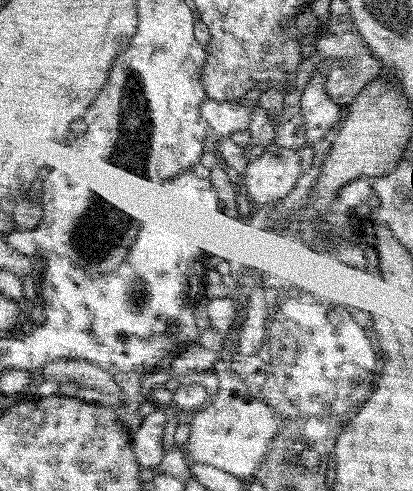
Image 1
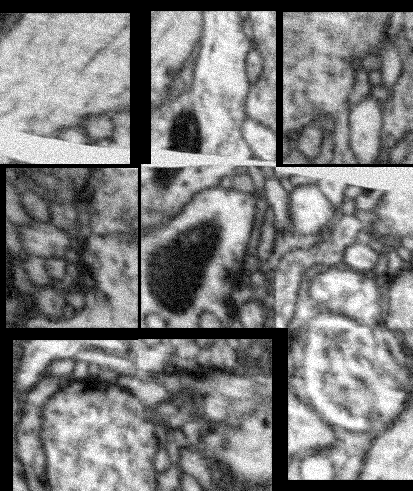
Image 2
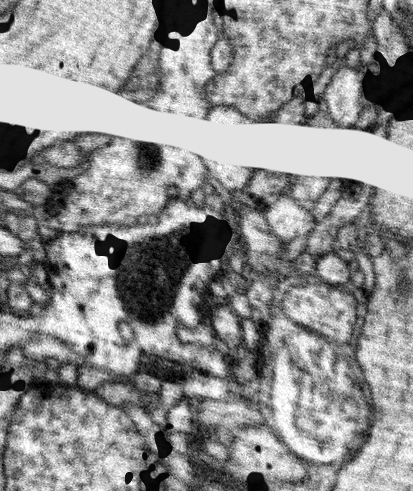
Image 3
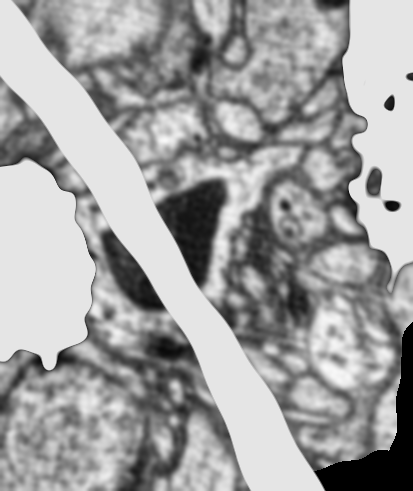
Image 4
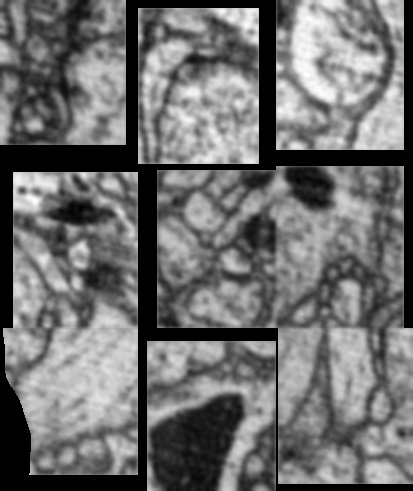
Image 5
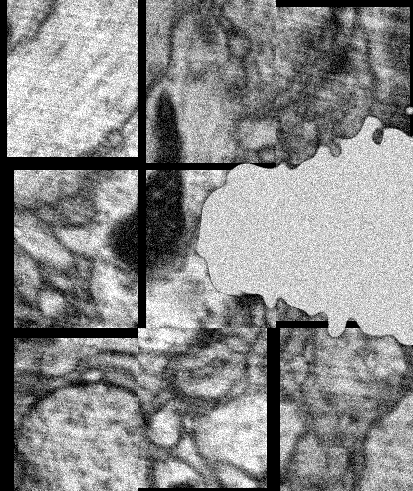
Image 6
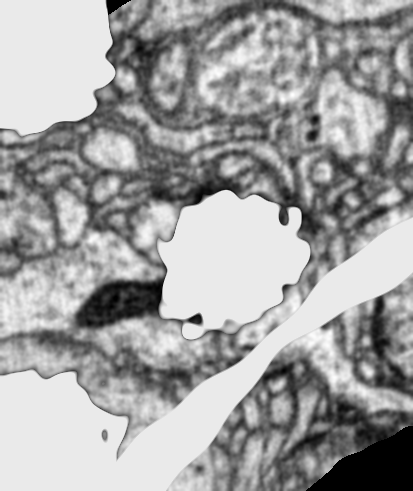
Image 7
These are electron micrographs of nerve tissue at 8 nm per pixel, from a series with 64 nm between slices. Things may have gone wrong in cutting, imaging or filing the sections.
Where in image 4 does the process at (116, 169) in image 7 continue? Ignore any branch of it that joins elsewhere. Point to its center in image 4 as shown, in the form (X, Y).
(323, 174)

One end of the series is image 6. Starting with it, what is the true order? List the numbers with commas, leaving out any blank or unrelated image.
6, 1, 7, 2, 3, 5, 4

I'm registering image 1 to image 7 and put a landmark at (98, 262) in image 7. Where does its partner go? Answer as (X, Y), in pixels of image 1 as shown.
(176, 123)

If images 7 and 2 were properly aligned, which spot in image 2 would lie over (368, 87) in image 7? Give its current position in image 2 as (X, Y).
(292, 461)

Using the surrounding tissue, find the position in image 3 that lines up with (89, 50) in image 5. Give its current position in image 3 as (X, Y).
(72, 233)

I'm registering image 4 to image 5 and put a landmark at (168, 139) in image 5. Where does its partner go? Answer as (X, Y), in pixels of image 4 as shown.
(7, 452)

